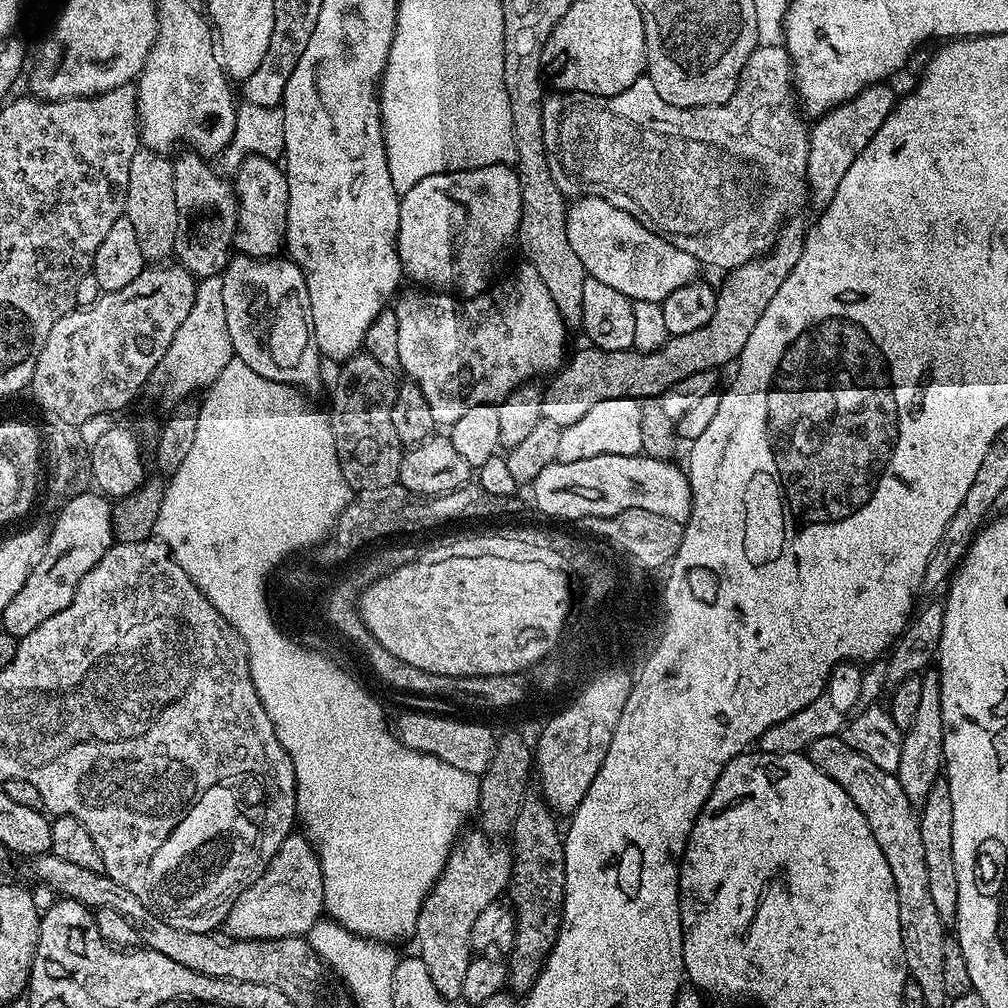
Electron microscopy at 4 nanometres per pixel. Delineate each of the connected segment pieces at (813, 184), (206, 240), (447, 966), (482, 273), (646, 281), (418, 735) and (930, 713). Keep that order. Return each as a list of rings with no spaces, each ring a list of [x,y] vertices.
[[[881,82],[871,84],[869,88],[863,88],[861,92],[854,94],[854,98],[834,106],[813,123],[816,125],[811,125],[808,133],[806,174],[808,175],[808,190],[813,197],[824,196],[825,201],[834,198],[842,178],[846,178],[846,170],[850,170],[850,166],[854,166],[854,158],[858,158],[858,154],[862,154],[862,150],[866,148],[870,138],[874,138],[874,134],[878,134],[878,126],[882,126],[882,122],[886,122],[886,118],[890,115],[892,109],[896,107],[898,92],[895,92],[890,85],[891,83]]]
[[[184,150],[180,157],[172,160],[174,170],[174,194],[178,202],[178,238],[174,238],[174,256],[190,275],[203,278],[223,273],[234,252],[234,241],[238,231],[240,206],[233,185],[228,184],[211,168],[209,161],[199,152]]]
[[[479,830],[465,831],[452,845],[446,866],[436,880],[436,885],[428,891],[416,919],[414,940],[420,943],[418,955],[430,970],[430,982],[438,989],[438,994],[447,1000],[462,997],[462,985],[466,966],[474,958],[470,930],[474,921],[486,906],[497,903],[505,895],[512,879],[512,861],[509,849],[495,848],[493,841]]]
[[[504,162],[465,172],[430,174],[430,178],[422,178],[422,182],[410,186],[410,190],[400,196],[396,253],[403,275],[416,283],[413,285],[440,294],[455,294],[460,298],[481,296],[493,283],[492,271],[496,268],[496,259],[503,254],[508,243],[513,243],[520,225],[521,206],[520,183],[515,171]]]
[[[597,196],[576,198],[568,204],[566,234],[570,234],[570,250],[578,254],[585,273],[593,280],[606,282],[606,286],[614,286],[618,294],[626,294],[631,301],[659,304],[674,290],[697,279],[694,257],[646,230],[626,210],[618,210],[618,206]]]
[[[428,712],[402,713],[396,724],[394,720],[394,732],[401,744],[413,748],[415,752],[424,752],[442,762],[450,762],[450,766],[458,766],[458,770],[466,770],[475,777],[479,777],[486,770],[486,766],[490,766],[498,739],[497,733],[492,733],[484,724],[475,724],[472,720],[451,720],[448,716],[431,716]]]
[[[925,671],[920,676],[920,681],[922,682],[922,702],[918,702],[918,714],[914,714],[914,722],[904,732],[902,759],[898,762],[898,770],[894,773],[902,790],[906,790],[906,796],[910,798],[910,802],[917,806],[923,804],[934,782],[941,779],[944,766],[944,727],[942,726],[942,690],[940,689],[939,671]]]

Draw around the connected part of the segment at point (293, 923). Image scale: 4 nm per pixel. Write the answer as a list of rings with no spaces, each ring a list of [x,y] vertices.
[[[307,835],[287,836],[278,846],[278,854],[268,869],[234,902],[222,928],[234,940],[281,940],[291,936],[307,937],[311,928],[322,919],[324,883],[316,846]]]

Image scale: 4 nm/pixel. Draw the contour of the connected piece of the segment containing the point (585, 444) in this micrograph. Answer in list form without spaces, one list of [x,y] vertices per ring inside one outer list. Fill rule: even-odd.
[[[627,396],[626,398],[606,398],[606,402],[597,402],[578,422],[560,429],[558,438],[559,462],[582,462],[582,458],[598,458],[602,454],[622,454],[623,456],[641,455],[642,446],[642,412],[640,400]]]

